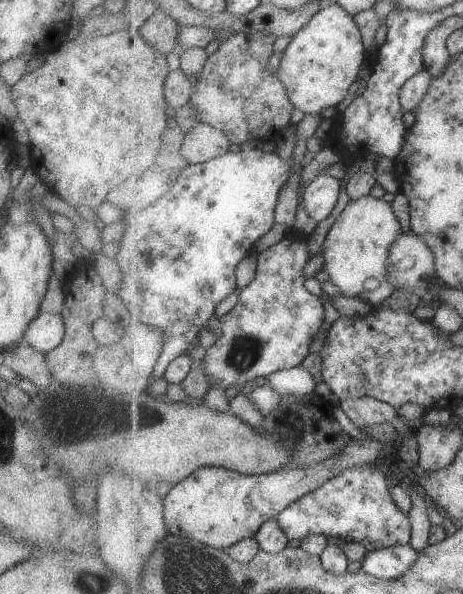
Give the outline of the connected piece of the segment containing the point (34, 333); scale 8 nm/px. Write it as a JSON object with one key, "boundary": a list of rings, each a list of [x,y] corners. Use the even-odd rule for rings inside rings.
{"boundary":[[[39,313],[23,331],[23,344],[45,354],[61,343],[65,335],[65,325],[60,314]]]}

